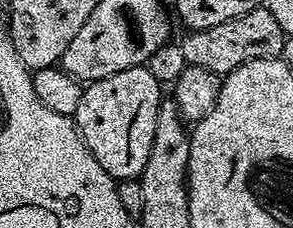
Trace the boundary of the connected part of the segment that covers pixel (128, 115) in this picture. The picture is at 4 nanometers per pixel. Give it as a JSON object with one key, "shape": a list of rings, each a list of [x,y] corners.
{"shape":[[[146,66],[118,70],[118,74],[91,81],[85,87],[74,123],[90,154],[98,158],[98,166],[102,166],[113,180],[136,180],[142,174],[146,158],[150,158],[150,146],[154,146],[154,126],[158,126],[162,99],[160,92],[161,84]]]}

